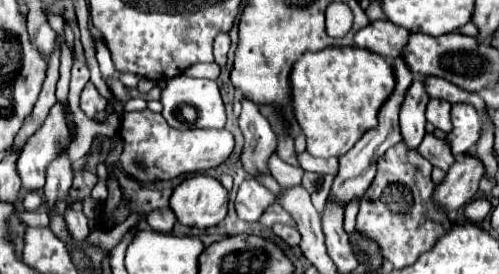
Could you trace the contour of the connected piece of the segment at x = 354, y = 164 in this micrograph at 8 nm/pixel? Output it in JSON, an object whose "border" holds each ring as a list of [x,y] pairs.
{"border":[[[397,58],[393,62],[393,68],[395,68],[395,78],[397,78],[397,86],[395,86],[395,92],[391,94],[391,98],[381,106],[381,112],[379,112],[379,124],[377,128],[373,130],[367,130],[359,140],[357,144],[345,154],[339,158],[339,172],[331,184],[331,192],[329,192],[329,200],[331,202],[337,202],[341,208],[347,208],[349,202],[353,200],[361,200],[365,196],[365,190],[371,186],[373,178],[375,178],[375,170],[377,170],[377,160],[379,156],[383,156],[391,146],[395,146],[397,142],[401,142],[401,130],[397,126],[397,114],[399,114],[399,106],[403,102],[403,96],[407,92],[407,88],[411,86],[413,82],[413,74],[409,72],[409,68],[405,66],[403,58]]]}

